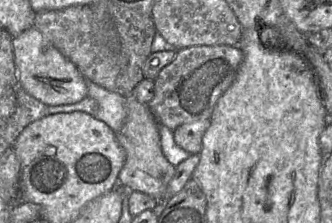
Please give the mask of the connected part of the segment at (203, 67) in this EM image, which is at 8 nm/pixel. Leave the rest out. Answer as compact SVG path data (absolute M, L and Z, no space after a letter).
M231 45L192 46L179 49L173 61L166 65L154 80L154 97L147 103L158 124L174 131L183 124L210 120L218 100L235 81L243 59L242 50Z

